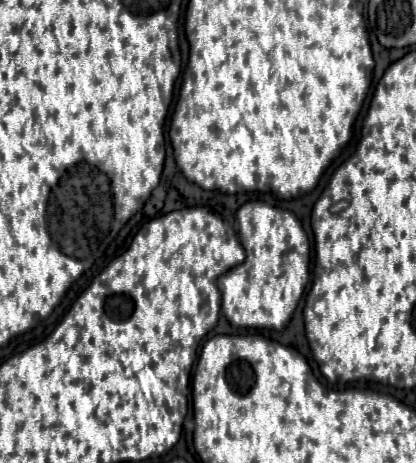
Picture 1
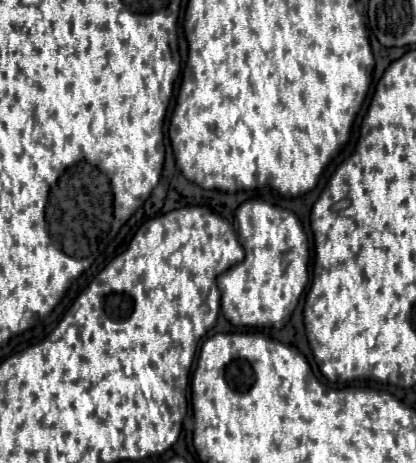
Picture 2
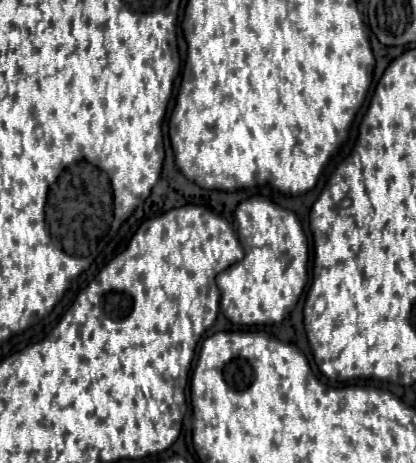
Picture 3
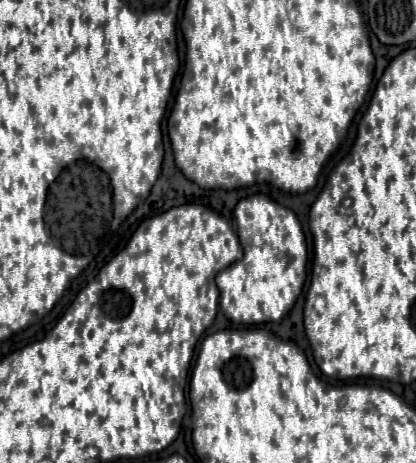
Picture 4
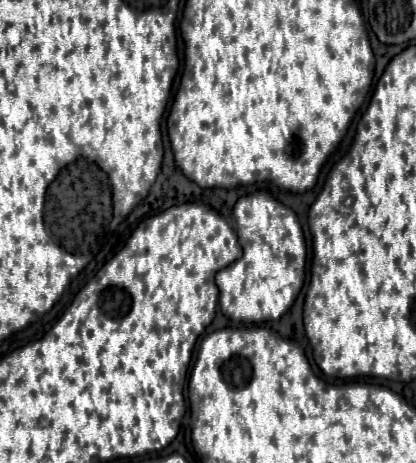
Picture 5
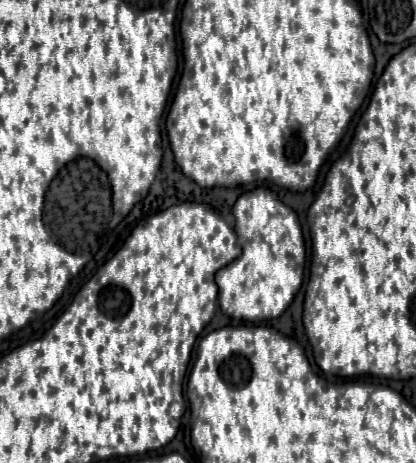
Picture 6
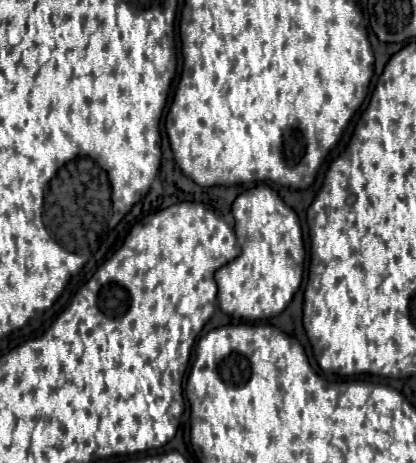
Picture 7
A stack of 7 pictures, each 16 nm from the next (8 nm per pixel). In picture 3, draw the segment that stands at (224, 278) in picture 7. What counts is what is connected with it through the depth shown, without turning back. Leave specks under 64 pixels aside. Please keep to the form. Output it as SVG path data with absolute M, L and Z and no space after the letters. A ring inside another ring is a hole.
M264 196L242 200L236 206L234 216L238 222L238 238L244 248L244 258L216 276L220 310L238 326L280 324L296 306L308 278L308 246L302 226L292 210L286 210Z

